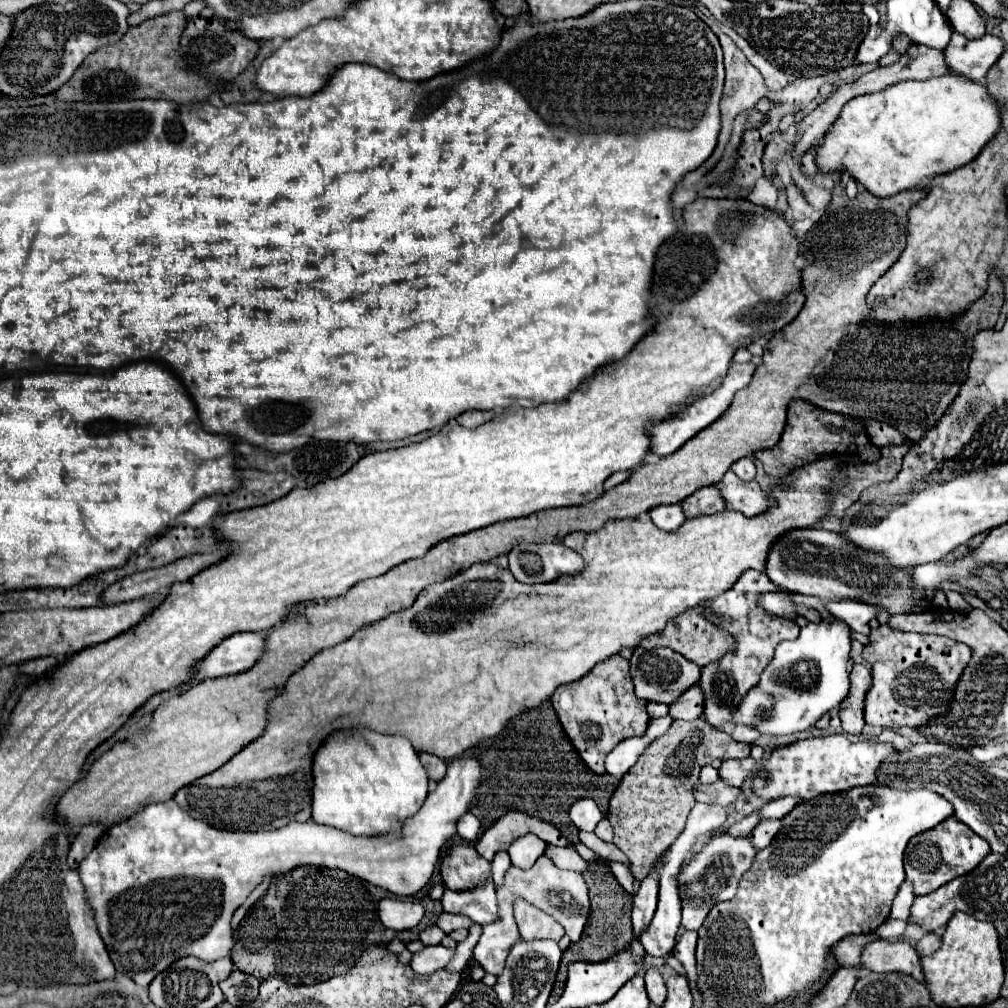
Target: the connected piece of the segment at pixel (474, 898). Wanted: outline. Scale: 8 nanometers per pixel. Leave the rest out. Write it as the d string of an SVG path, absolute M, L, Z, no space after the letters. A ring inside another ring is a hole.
M488 875L488 885L482 885L472 893L456 893L446 889L442 897L442 905L444 905L444 911L468 915L476 923L490 923L492 919L498 917L492 875Z

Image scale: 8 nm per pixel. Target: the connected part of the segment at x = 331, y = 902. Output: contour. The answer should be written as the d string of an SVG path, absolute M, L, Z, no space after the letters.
M302 865L288 873L276 875L264 897L246 913L240 927L234 931L234 949L230 953L234 965L254 975L256 979L276 977L292 985L316 985L334 975L344 975L362 955L368 945L390 943L400 933L386 929L378 919L378 901L388 893L380 887L364 883L342 869L328 869L316 865Z

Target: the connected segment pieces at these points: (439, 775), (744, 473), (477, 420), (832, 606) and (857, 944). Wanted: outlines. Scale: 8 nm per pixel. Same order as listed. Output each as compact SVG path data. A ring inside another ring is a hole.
M420 753L420 761L422 761L422 765L424 765L424 769L426 769L430 779L434 779L434 781L444 779L446 767L448 767L448 763L444 759L440 759L440 757L432 755L432 753L430 755L428 753Z
M752 457L738 459L738 461L732 465L732 471L734 471L742 481L752 481L754 475L756 475L756 467L754 467Z
M474 409L474 411L462 413L460 417L456 417L456 421L458 421L462 427L478 427L478 425L490 421L494 415L496 415L494 411L478 411L478 409Z
M828 601L826 603L826 611L842 621L846 621L852 631L868 635L870 627L868 621L872 617L876 617L876 613L880 611L880 607L868 605L868 603L860 603L860 601Z
M868 933L868 935L852 935L852 937L844 937L844 941L838 941L838 943L832 947L838 965L840 965L840 967L852 967L852 965L858 965L858 963L860 963L862 947L864 947L868 941L874 941L874 939L878 939L876 933Z

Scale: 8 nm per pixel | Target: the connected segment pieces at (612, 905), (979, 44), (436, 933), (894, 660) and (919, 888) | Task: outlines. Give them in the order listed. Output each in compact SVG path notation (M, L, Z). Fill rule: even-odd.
M594 859L588 863L588 869L582 873L586 885L588 885L588 893L590 893L590 901L592 901L592 913L588 917L588 925L584 927L584 933L580 937L580 941L570 943L570 947L562 953L560 959L560 969L558 969L558 977L550 995L550 1003L556 1003L564 991L566 985L566 969L570 963L574 961L604 961L610 959L612 955L616 955L618 951L622 951L632 939L632 921L630 921L630 909L632 909L632 895L628 891L624 891L620 887L620 883L616 881L616 877L612 875L608 863L604 859Z
M952 33L944 57L948 57L948 69L954 75L982 81L988 69L998 61L1004 51L1004 41L994 35L984 35L980 39L966 39L960 33Z
M436 925L420 931L420 941L424 945L438 945L442 939L444 939L444 933L440 933L440 929L436 929Z
M880 625L870 633L870 643L864 647L862 657L872 665L872 683L864 701L864 721L874 727L920 727L934 715L940 715L946 709L946 703L952 701L954 685L960 679L964 665L970 661L972 649L942 635L904 633L890 629L888 625Z
M948 817L940 825L916 835L908 843L904 869L906 877L914 883L914 895L926 895L936 887L942 887L944 883L952 881L954 877L972 871L988 853L990 853L988 841L976 837L976 833L972 833L972 829L968 829L956 817Z

